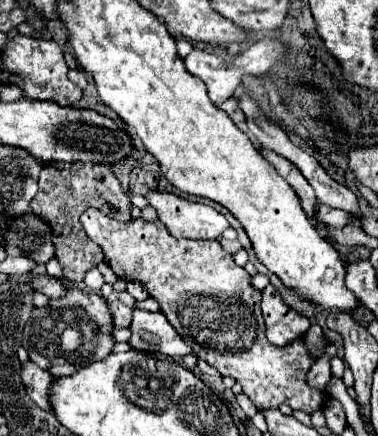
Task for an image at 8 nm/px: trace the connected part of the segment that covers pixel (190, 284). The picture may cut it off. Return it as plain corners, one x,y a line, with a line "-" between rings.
88,208
82,214
82,226
86,234
98,242
104,250
104,262
114,270
118,278
132,280
144,284
152,298
158,300
160,310
168,316
170,324
176,332
192,346
194,354
214,366
222,376
232,376
238,384
242,384
244,394
260,408
278,408
280,404
288,404
292,410
302,410
306,414
314,414
326,406
328,394
312,388
306,382
308,370
314,364
314,356
308,352
304,336
298,336
288,346
274,346
268,344
264,336
264,318
260,310
260,296
262,290
252,286
252,276
234,264
232,256
220,246
218,240
176,240
160,220
146,222
136,218
128,224
118,222
98,208

